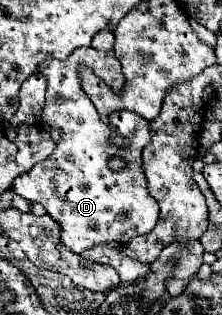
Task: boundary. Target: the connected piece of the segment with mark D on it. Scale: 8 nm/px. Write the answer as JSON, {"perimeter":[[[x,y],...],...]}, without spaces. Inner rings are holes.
{"perimeter":[[[79,47],[65,61],[43,61],[39,65],[39,71],[47,77],[47,101],[43,107],[40,126],[51,129],[55,151],[51,153],[51,157],[31,169],[31,201],[41,203],[47,215],[57,221],[57,225],[61,227],[61,243],[67,245],[67,249],[71,249],[73,253],[83,253],[85,249],[101,241],[127,243],[137,235],[149,233],[159,217],[159,205],[147,191],[147,181],[141,167],[141,153],[151,139],[149,121],[125,109],[111,113],[109,123],[115,125],[131,145],[127,149],[109,145],[109,123],[101,121],[95,105],[85,95],[85,91],[75,89],[75,67],[81,63],[93,67],[97,77],[113,87],[115,93],[119,93],[125,85],[121,63],[117,61],[113,51]],[[111,157],[121,157],[125,161],[125,169],[113,171],[107,165]]]}

